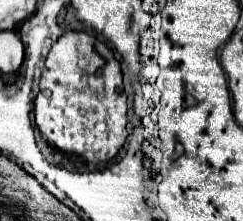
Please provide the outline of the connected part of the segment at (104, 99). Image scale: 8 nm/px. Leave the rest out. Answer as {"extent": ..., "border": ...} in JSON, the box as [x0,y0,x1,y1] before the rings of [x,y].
{"extent":[35,33,127,164],"border":[[[63,33],[51,47],[35,99],[35,123],[41,135],[65,153],[75,153],[93,164],[109,162],[127,139],[127,97],[123,93],[121,67],[111,51],[97,51],[97,39],[87,33]]]}

